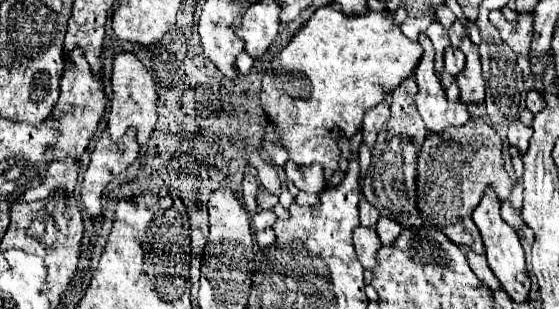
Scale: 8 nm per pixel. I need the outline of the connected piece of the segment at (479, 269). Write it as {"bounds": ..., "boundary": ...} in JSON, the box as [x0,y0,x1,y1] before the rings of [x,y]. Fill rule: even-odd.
{"bounds":[468,251,502,291],"boundary":[[[468,251],[468,263],[472,265],[472,271],[476,273],[476,277],[480,277],[480,281],[484,281],[484,285],[488,285],[492,291],[500,291],[502,289],[500,281],[496,279],[492,269],[488,267],[488,261],[486,261],[484,255]]]}

